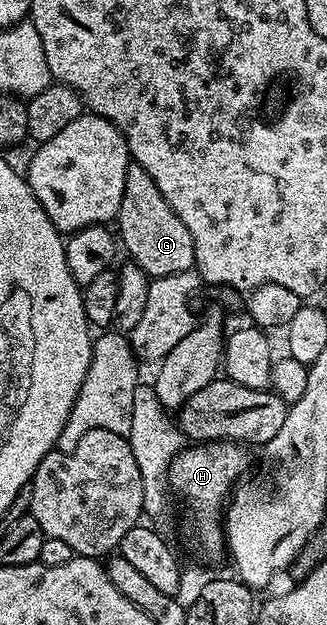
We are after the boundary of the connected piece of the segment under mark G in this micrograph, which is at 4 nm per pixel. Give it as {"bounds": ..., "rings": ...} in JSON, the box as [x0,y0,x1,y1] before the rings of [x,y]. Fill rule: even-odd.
{"bounds":[117,164,195,279],"rings":[[[130,164],[125,175],[125,195],[121,195],[121,207],[117,218],[117,237],[127,248],[127,257],[137,268],[154,279],[165,275],[177,275],[181,271],[189,271],[195,264],[195,248],[193,235],[189,235],[189,227],[177,219],[173,207],[165,203],[165,195],[157,191],[157,183],[149,179],[149,171],[137,164]]]}

